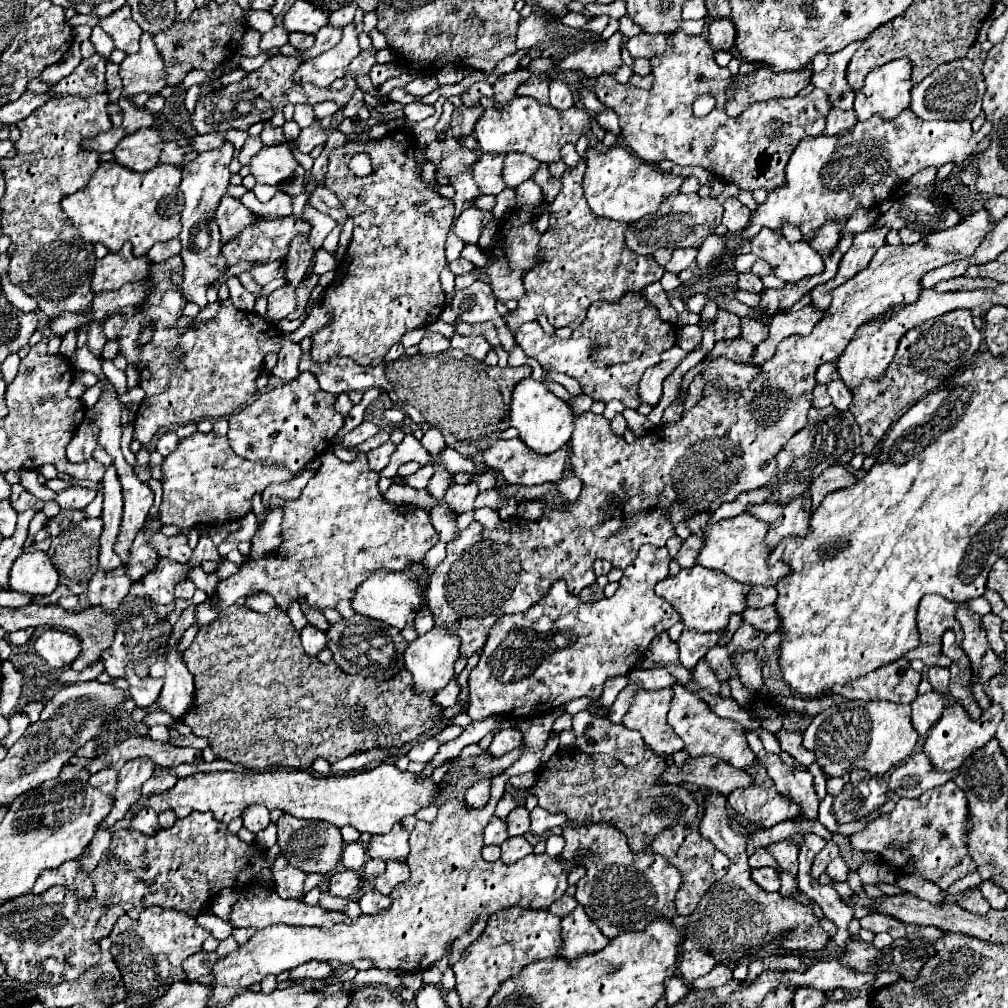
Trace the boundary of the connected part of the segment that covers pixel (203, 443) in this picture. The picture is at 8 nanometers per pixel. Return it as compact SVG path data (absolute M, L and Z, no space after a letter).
M193 433L185 439L179 441L179 447L175 453L167 455L165 461L161 463L163 471L163 501L161 501L161 511L159 519L163 525L177 525L181 529L195 527L195 525L215 525L215 523L225 523L225 521L237 521L245 513L251 511L251 497L255 493L261 493L267 485L271 483L281 483L289 479L287 469L279 467L263 467L253 461L245 461L241 457L235 457L233 449L229 447L227 437L217 437L215 433Z

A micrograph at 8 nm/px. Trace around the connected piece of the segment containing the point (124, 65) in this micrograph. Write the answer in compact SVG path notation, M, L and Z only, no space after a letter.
M143 33L141 49L121 61L119 75L123 79L123 91L127 97L137 93L155 95L165 87L165 65L155 49L151 33Z

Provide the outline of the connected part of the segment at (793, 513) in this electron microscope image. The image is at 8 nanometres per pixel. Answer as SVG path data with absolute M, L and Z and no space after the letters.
M795 497L783 507L783 515L769 523L769 531L765 535L765 545L775 549L785 537L805 537L811 533L809 527L811 517L811 499L809 497Z

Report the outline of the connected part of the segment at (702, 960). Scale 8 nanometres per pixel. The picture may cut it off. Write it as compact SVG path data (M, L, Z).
M693 949L693 951L683 953L681 963L679 963L679 973L687 983L691 983L693 979L707 975L713 969L713 965L715 965L715 959L709 953Z

